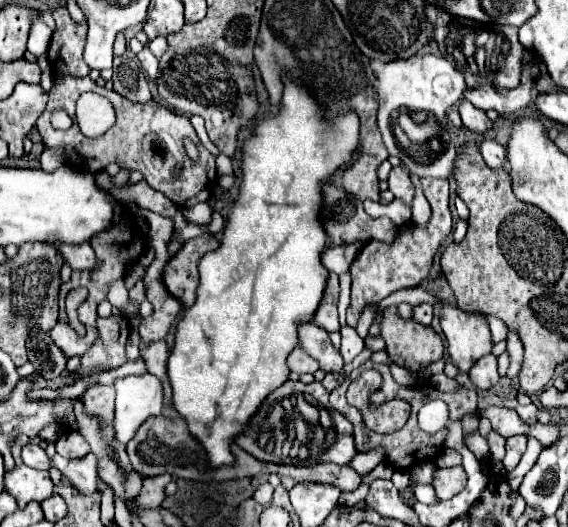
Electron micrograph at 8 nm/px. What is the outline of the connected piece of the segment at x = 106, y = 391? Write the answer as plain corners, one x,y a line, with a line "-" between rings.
94,386
88,388
82,396
86,412
96,416
100,422
112,422
114,418
114,388
112,386

